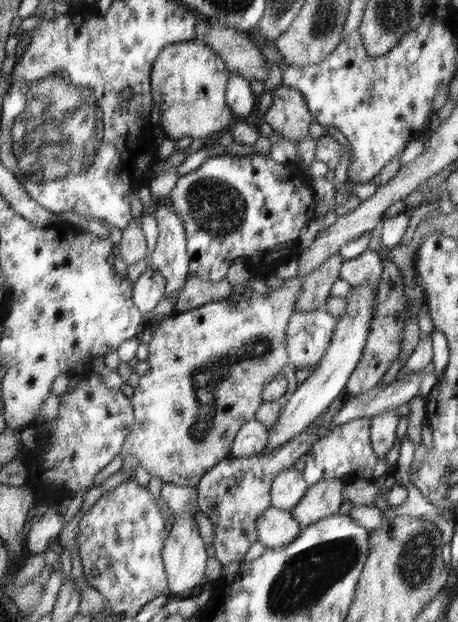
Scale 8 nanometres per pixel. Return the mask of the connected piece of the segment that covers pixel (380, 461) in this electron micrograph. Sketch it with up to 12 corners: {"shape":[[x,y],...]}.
{"shape":[[370,418],[337,425],[306,453],[301,473],[323,480],[389,481],[401,441],[384,458]]}

